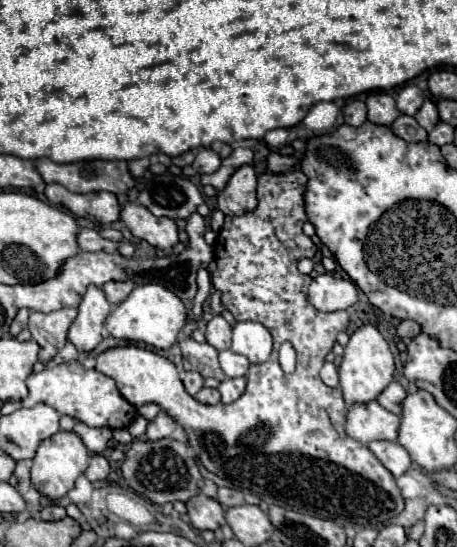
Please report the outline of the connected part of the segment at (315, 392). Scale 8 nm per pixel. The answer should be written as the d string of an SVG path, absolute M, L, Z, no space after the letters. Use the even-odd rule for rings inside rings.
M291 170L285 174L263 174L257 186L259 206L243 216L227 216L223 234L213 246L217 268L211 274L211 284L221 292L221 304L229 310L237 322L253 320L261 322L273 336L271 358L263 364L255 364L247 374L245 394L231 404L201 404L189 396L183 388L179 372L173 362L159 356L143 346L123 346L113 348L97 356L97 370L115 380L121 396L141 408L145 404L157 404L165 410L187 434L189 446L193 448L199 462L213 474L231 482L237 490L249 490L269 504L277 504L287 510L301 510L301 514L313 514L315 518L329 518L337 524L353 522L361 526L383 524L403 512L403 496L395 484L393 474L373 456L373 452L361 442L349 438L345 432L337 434L331 420L343 420L347 406L343 404L341 390L329 388L321 382L319 370L325 356L335 344L339 330L347 330L347 312L319 312L307 302L307 288L311 278L297 270L297 262L303 258L313 258L317 248L309 236L303 234L301 226L305 222L303 188L307 176L301 170ZM283 342L291 342L297 352L297 368L293 374L285 374L277 362L277 352Z

